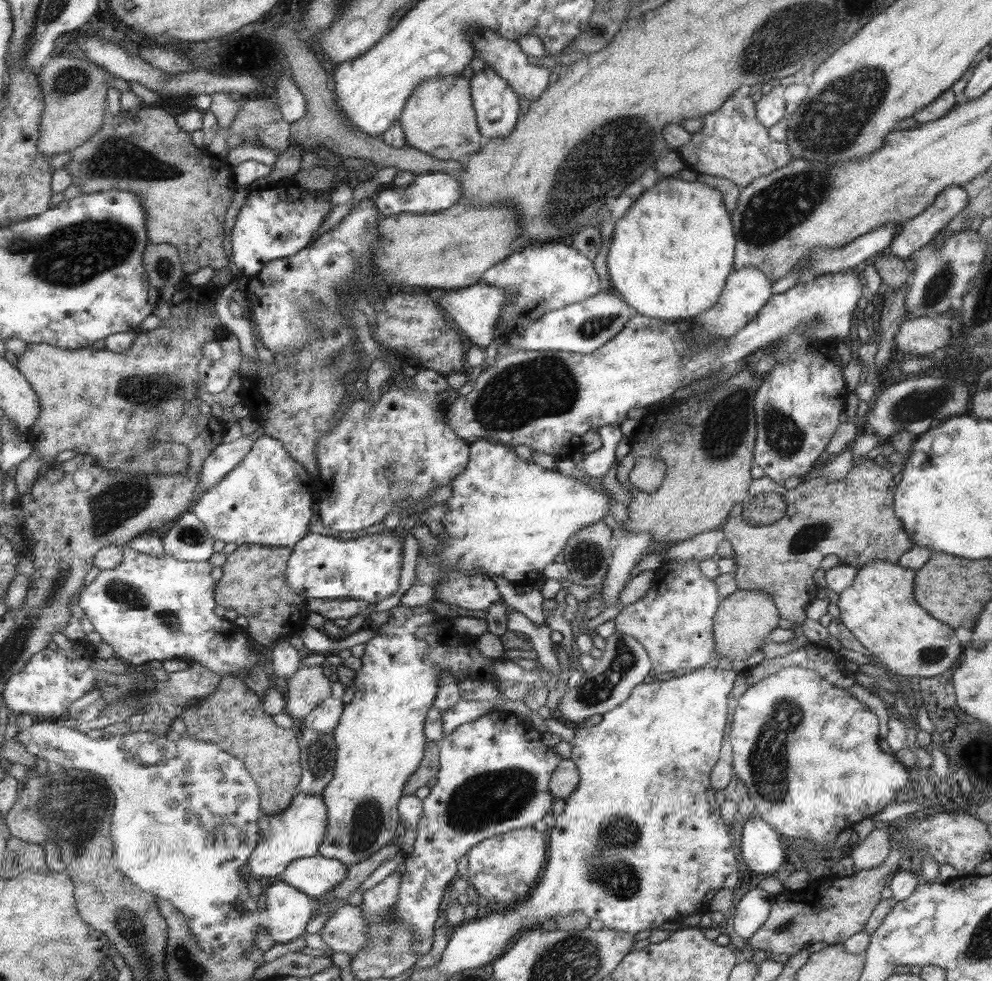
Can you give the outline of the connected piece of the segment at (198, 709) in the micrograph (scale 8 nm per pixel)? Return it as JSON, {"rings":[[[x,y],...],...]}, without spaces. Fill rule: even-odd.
{"rings":[[[242,678],[221,679],[215,691],[199,699],[194,708],[188,706],[181,714],[186,734],[193,740],[215,740],[217,746],[233,756],[241,756],[253,772],[253,780],[261,783],[263,794],[261,809],[265,815],[278,814],[287,809],[297,794],[297,784],[301,784],[301,764],[299,764],[299,734],[289,728],[281,728],[273,716],[263,712],[263,700],[256,696]],[[289,764],[289,766],[285,766]]]}

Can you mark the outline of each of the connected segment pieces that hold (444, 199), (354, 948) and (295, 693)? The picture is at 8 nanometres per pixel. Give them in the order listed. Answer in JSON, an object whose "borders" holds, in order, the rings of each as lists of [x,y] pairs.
{"borders":[[[[425,173],[416,175],[415,179],[403,188],[385,187],[375,200],[376,210],[380,215],[391,216],[401,213],[413,215],[427,215],[441,211],[447,211],[454,207],[461,194],[459,179],[453,178],[447,173]]],[[[345,902],[327,915],[327,923],[321,927],[318,934],[333,953],[345,952],[353,959],[357,952],[367,946],[367,931],[363,920],[361,904]]],[[[321,665],[300,666],[286,683],[285,713],[292,720],[302,720],[330,697],[330,680]]]]}

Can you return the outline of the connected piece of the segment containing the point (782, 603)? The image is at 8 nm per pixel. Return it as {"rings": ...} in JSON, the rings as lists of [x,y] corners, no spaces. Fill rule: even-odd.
{"rings":[[[866,460],[849,469],[843,478],[827,480],[827,478],[812,477],[809,480],[800,480],[800,483],[785,490],[783,485],[776,484],[768,476],[753,479],[749,488],[749,496],[755,496],[762,492],[775,492],[786,504],[784,515],[777,521],[768,525],[752,526],[744,522],[741,511],[743,503],[737,504],[725,516],[723,524],[719,529],[724,533],[724,540],[729,542],[733,550],[733,558],[736,564],[734,571],[734,583],[737,590],[761,589],[771,595],[773,603],[776,604],[779,617],[789,620],[792,624],[802,624],[806,619],[805,606],[815,598],[815,584],[811,580],[813,572],[819,568],[819,562],[823,556],[835,554],[839,563],[859,569],[863,564],[873,560],[896,562],[905,552],[913,546],[911,538],[904,531],[903,524],[895,514],[895,492],[896,488],[892,482],[893,474],[888,470],[875,464],[873,460]],[[837,526],[837,536],[827,536]]]}

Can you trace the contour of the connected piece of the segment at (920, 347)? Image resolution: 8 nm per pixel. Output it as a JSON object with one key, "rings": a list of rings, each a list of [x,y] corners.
{"rings":[[[935,317],[906,319],[894,337],[894,348],[908,355],[928,355],[945,347],[951,339],[951,329],[938,325]]]}

